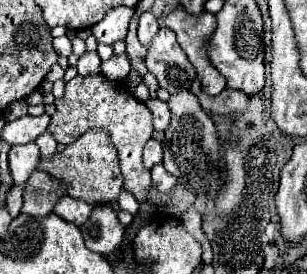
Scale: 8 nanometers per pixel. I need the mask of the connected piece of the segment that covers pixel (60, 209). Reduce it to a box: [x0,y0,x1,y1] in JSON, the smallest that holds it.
[54,195,92,227]

